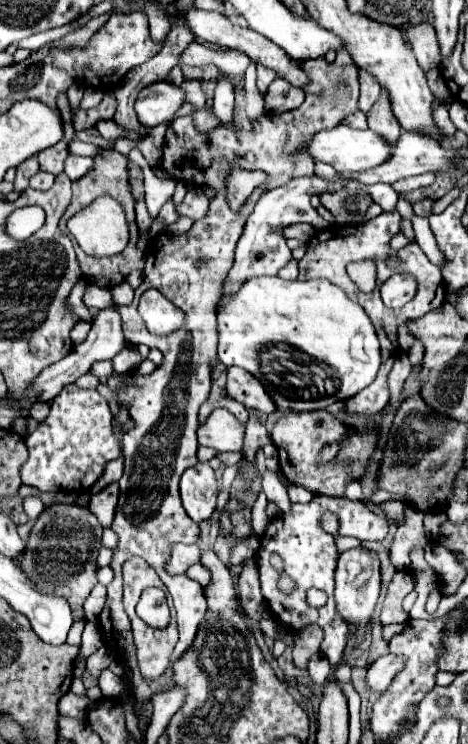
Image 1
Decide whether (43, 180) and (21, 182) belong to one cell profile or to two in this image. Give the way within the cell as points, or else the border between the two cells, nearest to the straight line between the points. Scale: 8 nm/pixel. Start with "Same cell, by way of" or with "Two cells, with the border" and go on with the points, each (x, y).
Two cells, with the border (30, 187), (31, 178), (37, 172), (39, 172), (40, 169)

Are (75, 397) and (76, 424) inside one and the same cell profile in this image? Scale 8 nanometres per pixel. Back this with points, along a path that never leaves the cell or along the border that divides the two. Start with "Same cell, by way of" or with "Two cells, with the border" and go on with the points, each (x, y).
Same cell, by way of (75, 411)

